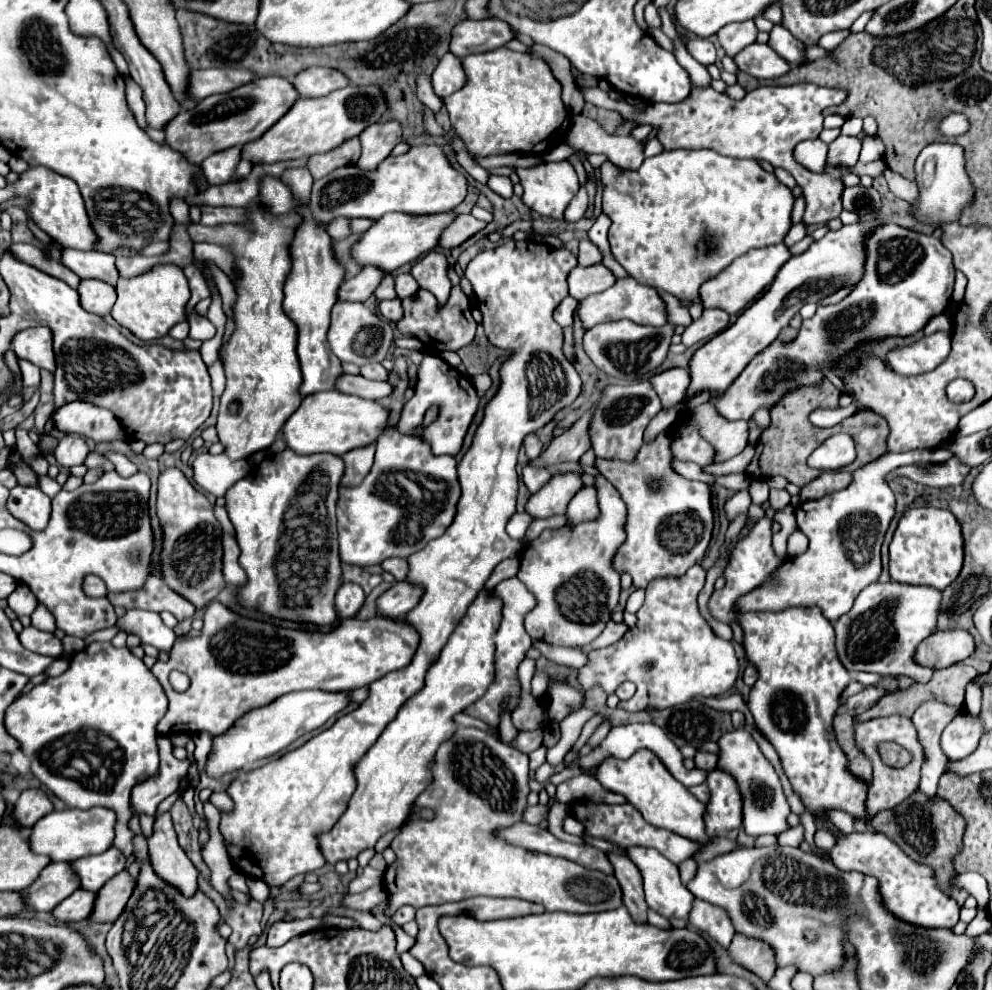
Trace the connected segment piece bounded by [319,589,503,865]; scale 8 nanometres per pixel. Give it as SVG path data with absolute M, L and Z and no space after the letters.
M483 589L477 595L477 599L471 603L465 617L457 625L457 629L451 633L447 645L443 647L443 651L439 655L439 661L427 671L423 689L417 695L413 695L411 699L405 701L405 705L397 713L397 717L385 727L385 731L377 739L377 743L355 763L353 771L355 771L357 787L355 787L355 791L353 791L353 795L349 799L347 811L339 817L339 821L333 825L333 829L329 833L323 833L319 837L321 851L323 851L325 859L327 859L327 863L335 865L337 861L349 861L349 859L357 857L361 851L375 847L375 843L377 843L377 839L381 835L401 827L401 823L407 819L413 801L431 783L429 765L433 761L433 755L435 755L437 747L445 739L449 739L449 735L453 735L453 731L457 727L453 723L453 715L461 713L465 707L469 707L479 697L483 697L485 691L489 689L489 685L495 681L495 665L493 665L493 661L495 661L493 659L495 643L493 643L493 635L497 633L497 627L501 623L501 607L503 607L501 599L491 597L487 589Z

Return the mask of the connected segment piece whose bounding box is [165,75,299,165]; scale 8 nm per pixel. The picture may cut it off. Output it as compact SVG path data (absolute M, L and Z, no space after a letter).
M261 77L247 85L241 85L223 95L209 95L191 111L181 113L165 127L167 145L179 151L189 163L199 165L209 155L229 149L233 145L245 145L259 139L269 127L273 127L299 99L295 85L281 77Z

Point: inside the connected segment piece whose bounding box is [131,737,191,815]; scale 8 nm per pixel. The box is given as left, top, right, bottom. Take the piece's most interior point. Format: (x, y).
(146, 796)

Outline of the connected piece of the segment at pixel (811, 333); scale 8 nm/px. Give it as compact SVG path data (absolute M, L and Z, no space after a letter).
M895 223L881 225L869 239L867 239L867 263L865 263L865 279L837 305L817 307L813 319L805 319L801 331L795 341L783 345L781 341L773 341L765 351L753 357L753 361L743 369L743 373L717 397L711 397L711 405L717 413L729 421L751 419L757 407L765 405L771 409L777 399L781 399L791 387L795 385L817 385L821 383L821 363L831 365L833 359L843 357L849 353L857 343L865 339L879 339L883 335L913 335L925 327L925 323L943 313L953 291L955 267L951 259L951 251L933 235L923 235L911 229L905 229Z

